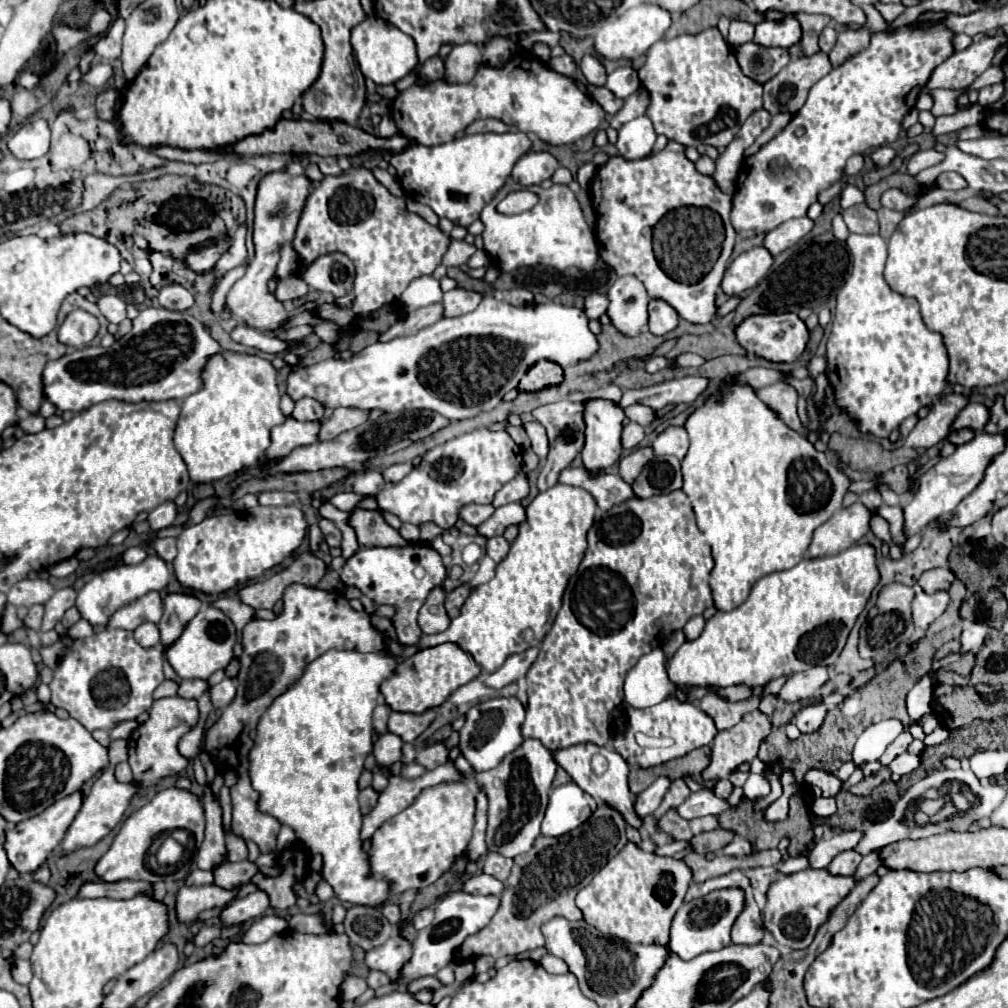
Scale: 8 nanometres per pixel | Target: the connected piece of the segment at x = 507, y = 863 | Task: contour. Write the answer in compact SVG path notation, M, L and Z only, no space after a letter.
M489 852L489 854L485 856L483 872L489 874L489 876L495 876L495 878L501 880L501 882L505 882L505 880L509 878L511 864L513 864L511 858L505 858L505 856L499 856L499 854L495 854L495 852Z

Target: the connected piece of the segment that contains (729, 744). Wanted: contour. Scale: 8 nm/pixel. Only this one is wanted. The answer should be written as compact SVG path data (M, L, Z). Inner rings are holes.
M753 710L749 714L745 714L741 718L739 724L735 724L733 728L729 730L721 730L717 736L715 736L715 742L713 742L713 754L711 754L711 764L709 768L703 770L703 778L705 780L721 780L721 778L729 778L731 772L735 772L741 764L745 762L751 762L755 756L757 756L757 750L761 746L761 742L771 734L773 730L773 724L771 720L761 712L761 710Z

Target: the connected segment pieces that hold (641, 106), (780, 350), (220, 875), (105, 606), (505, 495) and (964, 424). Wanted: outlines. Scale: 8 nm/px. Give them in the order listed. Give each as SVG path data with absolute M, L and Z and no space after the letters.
M641 88L641 90L637 90L635 94L631 94L629 98L625 98L623 108L613 116L611 126L613 126L615 130L619 130L619 128L621 128L623 124L627 124L629 120L633 120L633 118L637 118L637 116L643 116L645 110L647 110L647 92L643 92L643 88Z
M767 314L767 316L751 316L751 320L745 320L737 330L735 330L737 342L745 348L751 350L753 354L769 360L769 362L795 362L809 340L809 330L805 322L797 314Z
M251 860L241 862L223 862L213 870L213 884L223 890L237 890L251 882L251 878L259 872L259 866Z
M147 556L141 564L135 566L127 566L127 564L119 564L113 566L109 570L103 570L99 574L95 574L93 580L89 580L77 594L77 610L81 612L81 616L91 624L91 626L107 626L109 618L123 606L133 604L137 598L145 596L147 592L153 590L163 590L169 584L171 572L167 568L167 564L159 558L159 556Z
M519 472L511 482L507 482L507 484L495 494L493 506L499 508L499 506L505 506L505 504L509 504L509 502L519 502L519 500L523 500L527 494L529 494L527 474L525 474L525 472Z
M971 402L967 408L963 408L963 412L959 412L959 416L955 418L955 424L951 426L951 430L971 428L975 432L981 432L987 422L989 422L989 408L985 404Z

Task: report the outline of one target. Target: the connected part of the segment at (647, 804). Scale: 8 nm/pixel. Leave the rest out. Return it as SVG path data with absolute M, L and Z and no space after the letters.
M661 776L661 778L657 778L647 790L643 790L643 792L637 796L637 800L635 800L635 814L637 814L641 820L643 820L645 816L649 816L649 814L655 812L655 808L661 804L661 800L663 800L669 784L671 784L671 780L667 780L667 778Z

